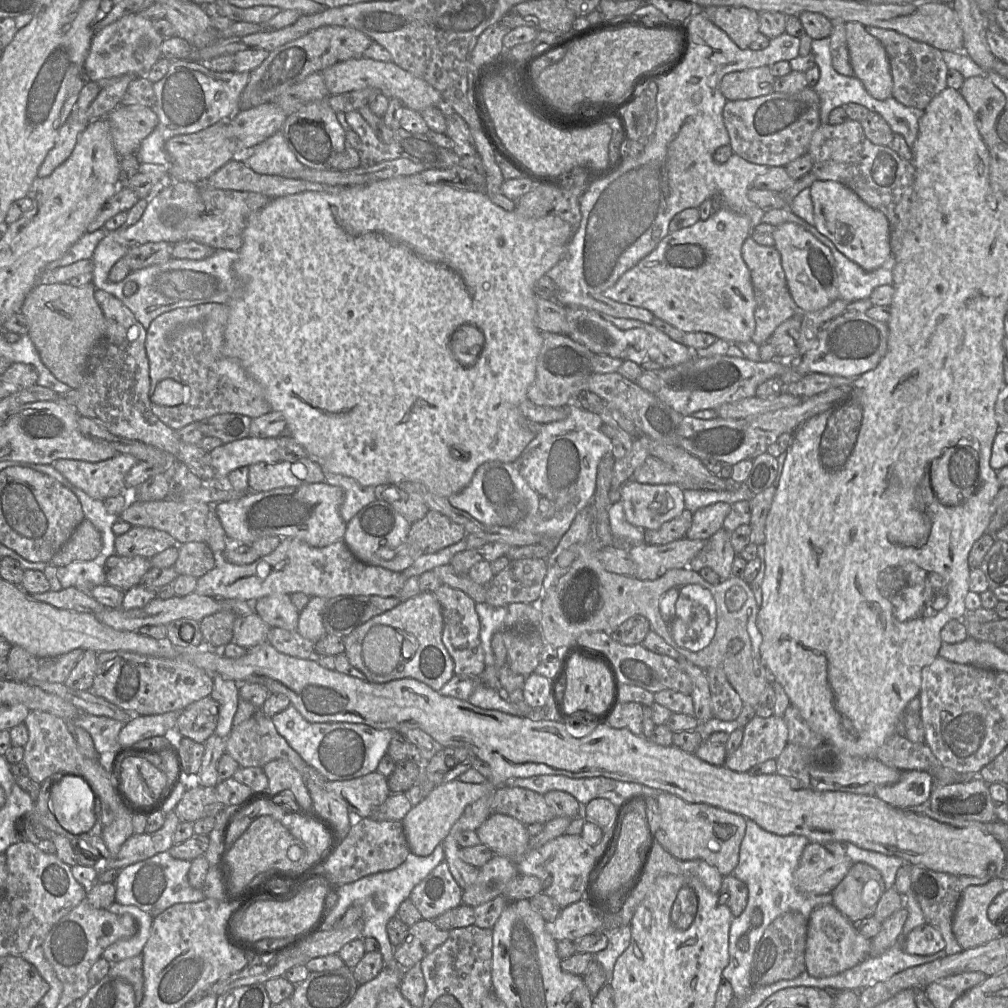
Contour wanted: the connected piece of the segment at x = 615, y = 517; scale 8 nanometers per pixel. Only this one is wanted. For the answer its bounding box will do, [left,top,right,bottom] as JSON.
[609,488,644,545]

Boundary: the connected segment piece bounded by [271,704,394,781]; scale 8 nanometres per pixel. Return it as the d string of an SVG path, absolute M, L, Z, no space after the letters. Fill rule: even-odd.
M290 704L271 718L278 733L305 760L327 780L350 780L377 771L381 758L387 753L394 731L375 729L362 723L312 723Z

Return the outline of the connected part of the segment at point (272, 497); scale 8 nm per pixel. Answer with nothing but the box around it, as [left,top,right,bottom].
[214,482,347,547]

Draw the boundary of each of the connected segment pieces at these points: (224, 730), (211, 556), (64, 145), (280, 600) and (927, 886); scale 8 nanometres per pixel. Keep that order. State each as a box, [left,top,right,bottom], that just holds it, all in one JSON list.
[[210,675,239,739],[174,542,217,579],[38,118,88,177],[252,594,299,631],[910,865,994,955]]

